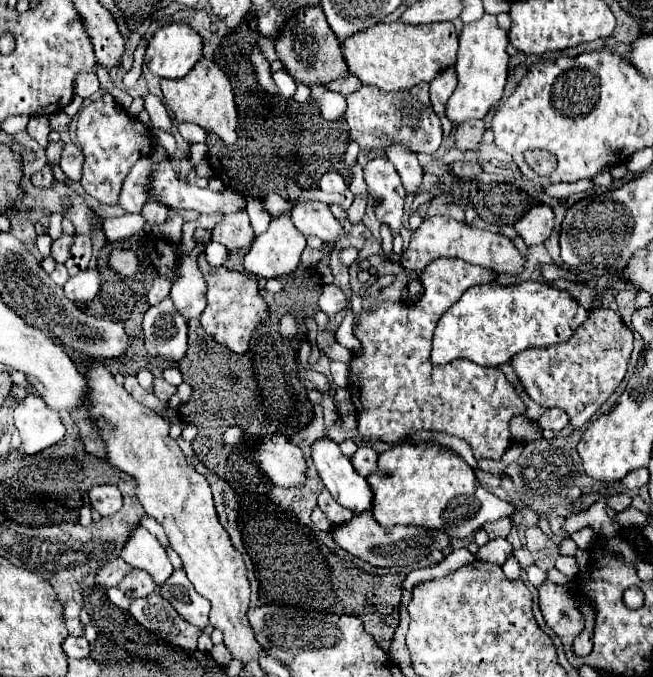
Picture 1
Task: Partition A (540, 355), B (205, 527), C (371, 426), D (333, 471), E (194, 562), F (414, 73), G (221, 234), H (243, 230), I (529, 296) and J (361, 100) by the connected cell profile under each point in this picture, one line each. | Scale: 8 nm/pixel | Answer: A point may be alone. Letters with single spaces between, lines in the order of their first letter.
A
B E
C
D
F
G H
I
J

